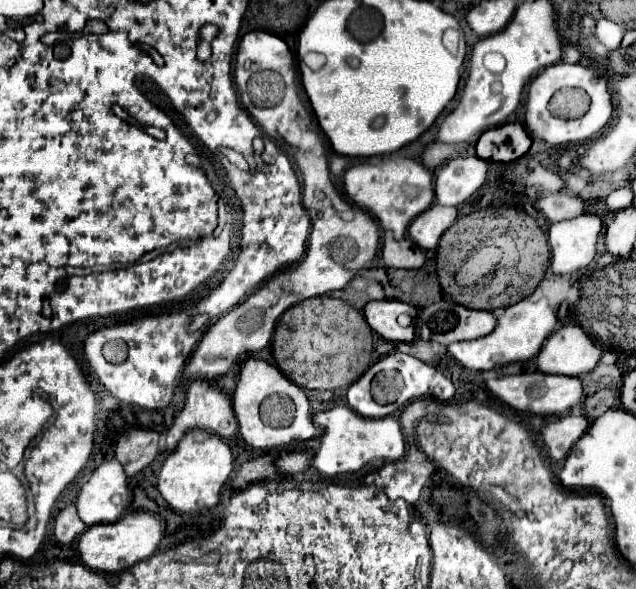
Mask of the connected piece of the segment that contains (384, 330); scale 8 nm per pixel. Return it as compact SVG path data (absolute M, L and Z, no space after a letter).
M378 300L378 302L368 302L364 308L366 322L374 332L378 332L382 338L392 340L392 342L412 342L416 336L414 326L402 328L396 318L406 312L412 318L416 316L416 306L404 304L398 300Z

